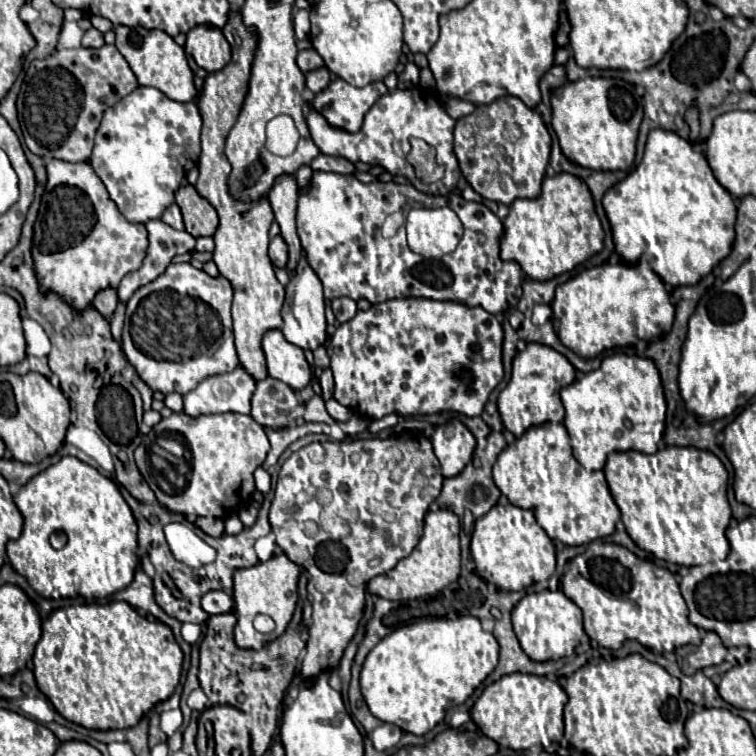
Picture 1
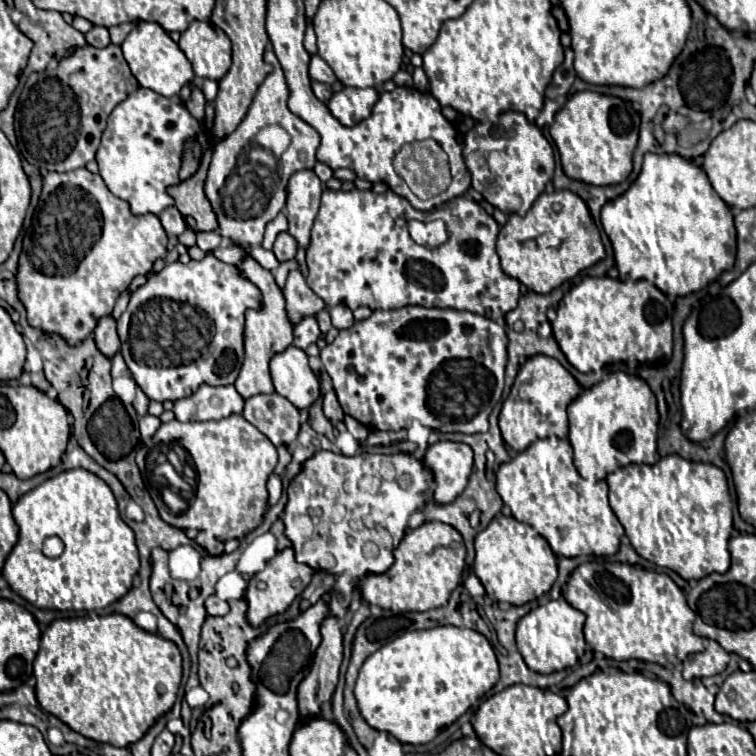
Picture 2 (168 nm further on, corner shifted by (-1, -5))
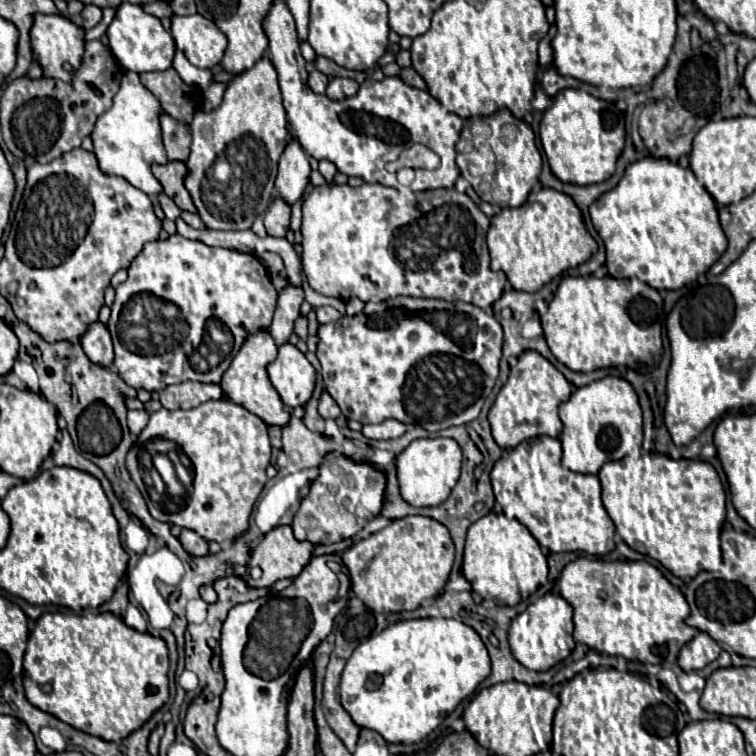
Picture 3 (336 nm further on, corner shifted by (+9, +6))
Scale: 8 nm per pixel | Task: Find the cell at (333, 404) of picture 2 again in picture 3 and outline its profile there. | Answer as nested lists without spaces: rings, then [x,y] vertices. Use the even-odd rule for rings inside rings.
[[[324,391],[322,397],[320,397],[320,405],[318,405],[318,411],[324,419],[336,419],[340,415],[340,407],[336,405],[336,401],[332,401],[332,397]]]

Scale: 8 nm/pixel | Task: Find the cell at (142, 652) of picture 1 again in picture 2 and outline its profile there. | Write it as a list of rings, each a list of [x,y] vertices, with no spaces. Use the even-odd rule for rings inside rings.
[[[122,614],[60,618],[42,634],[40,650],[34,660],[34,678],[36,698],[46,712],[54,714],[86,738],[112,746],[128,746],[140,740],[156,718],[172,708],[182,678],[182,656],[172,640],[138,628]]]

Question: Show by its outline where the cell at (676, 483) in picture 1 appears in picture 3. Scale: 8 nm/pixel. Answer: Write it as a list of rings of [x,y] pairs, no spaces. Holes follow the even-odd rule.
[[[658,453],[642,459],[610,461],[598,473],[602,503],[618,535],[630,549],[652,557],[680,579],[696,577],[700,571],[720,573],[724,569],[720,535],[730,529],[724,527],[726,493],[716,469],[706,461],[674,461]]]

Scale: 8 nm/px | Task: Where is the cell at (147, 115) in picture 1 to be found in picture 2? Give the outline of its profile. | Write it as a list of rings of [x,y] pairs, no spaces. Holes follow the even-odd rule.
[[[138,88],[122,104],[118,104],[108,118],[102,144],[96,152],[100,176],[114,196],[130,204],[134,216],[158,216],[168,206],[174,206],[174,200],[166,190],[172,184],[180,184],[178,170],[182,164],[182,150],[186,142],[200,132],[200,122],[186,110],[184,104],[158,96],[148,88]]]

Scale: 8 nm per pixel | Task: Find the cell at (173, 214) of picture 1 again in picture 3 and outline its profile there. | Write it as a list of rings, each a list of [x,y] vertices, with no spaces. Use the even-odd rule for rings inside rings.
[[[160,193],[160,195],[158,195],[158,201],[160,201],[160,205],[162,205],[162,209],[164,209],[164,213],[166,213],[168,219],[176,219],[176,217],[180,217],[182,211],[178,209],[178,205],[176,205],[168,195]]]

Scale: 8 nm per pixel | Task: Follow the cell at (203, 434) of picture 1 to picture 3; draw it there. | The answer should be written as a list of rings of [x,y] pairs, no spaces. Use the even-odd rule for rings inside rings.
[[[218,399],[188,411],[160,409],[152,413],[148,425],[138,437],[138,443],[144,445],[156,437],[170,439],[180,445],[192,461],[194,473],[192,491],[186,491],[184,497],[172,497],[168,493],[150,495],[146,487],[140,487],[146,491],[144,497],[152,517],[192,529],[206,541],[216,543],[226,539],[234,541],[238,535],[246,533],[250,527],[252,507],[266,483],[266,467],[270,465],[270,439],[264,421],[228,399]]]

